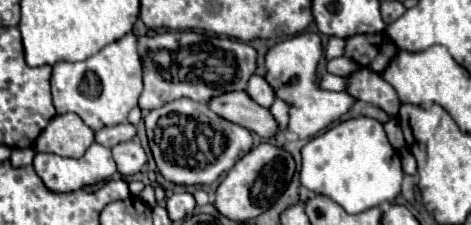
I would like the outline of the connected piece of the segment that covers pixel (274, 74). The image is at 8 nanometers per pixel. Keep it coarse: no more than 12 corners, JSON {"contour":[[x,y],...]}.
{"contour":[[315,32],[265,54],[265,80],[289,106],[289,130],[313,138],[353,104],[317,86]]}

